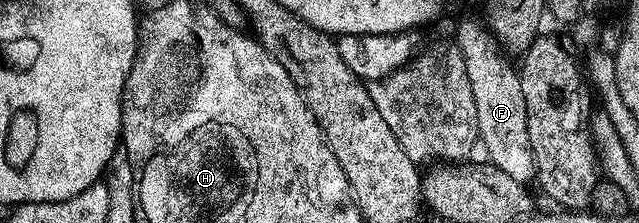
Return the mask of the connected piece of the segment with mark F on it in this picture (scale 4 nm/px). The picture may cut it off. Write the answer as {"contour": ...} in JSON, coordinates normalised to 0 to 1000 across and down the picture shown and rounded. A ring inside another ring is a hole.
{"contour":[[[726,90],[714,126],[710,188],[723,224],[725,269],[729,278],[729,341],[736,350],[736,404],[742,404],[742,475],[748,493],[750,641],[757,646],[764,677],[762,713],[786,780],[798,780],[812,825],[825,830],[839,785],[839,691],[836,677],[836,614],[826,596],[826,498],[823,439],[817,439],[817,368],[814,327],[806,300],[787,278],[786,224],[772,175],[762,121],[742,90]]]}

